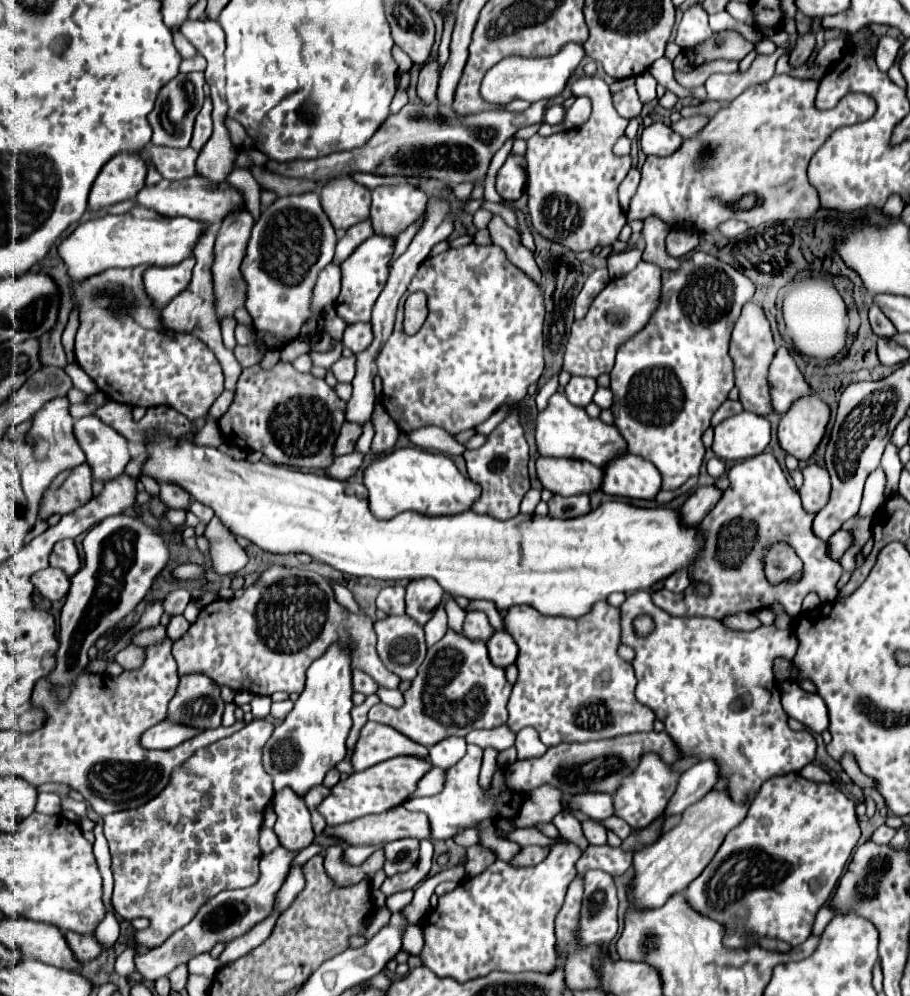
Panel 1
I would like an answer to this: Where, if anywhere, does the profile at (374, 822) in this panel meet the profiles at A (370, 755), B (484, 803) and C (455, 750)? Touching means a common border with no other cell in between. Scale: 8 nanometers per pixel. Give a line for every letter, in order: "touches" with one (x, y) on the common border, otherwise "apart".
A: apart
B: touches (423, 813)
C: apart

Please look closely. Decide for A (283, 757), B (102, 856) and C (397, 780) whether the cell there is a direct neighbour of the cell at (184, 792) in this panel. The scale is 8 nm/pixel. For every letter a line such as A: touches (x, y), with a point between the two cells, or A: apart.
A: touches (262, 758)
B: touches (108, 850)
C: apart

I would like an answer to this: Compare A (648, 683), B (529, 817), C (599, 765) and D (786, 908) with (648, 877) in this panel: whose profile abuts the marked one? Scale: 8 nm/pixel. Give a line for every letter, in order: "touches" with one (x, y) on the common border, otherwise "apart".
A: touches (733, 800)
B: apart
C: apart
D: touches (718, 849)

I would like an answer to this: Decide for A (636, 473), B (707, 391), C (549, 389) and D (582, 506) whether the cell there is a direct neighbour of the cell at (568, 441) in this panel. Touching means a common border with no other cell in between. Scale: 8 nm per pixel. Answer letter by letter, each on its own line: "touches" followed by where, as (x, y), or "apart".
A: touches (615, 458)
B: touches (622, 435)
C: touches (547, 401)
D: apart

